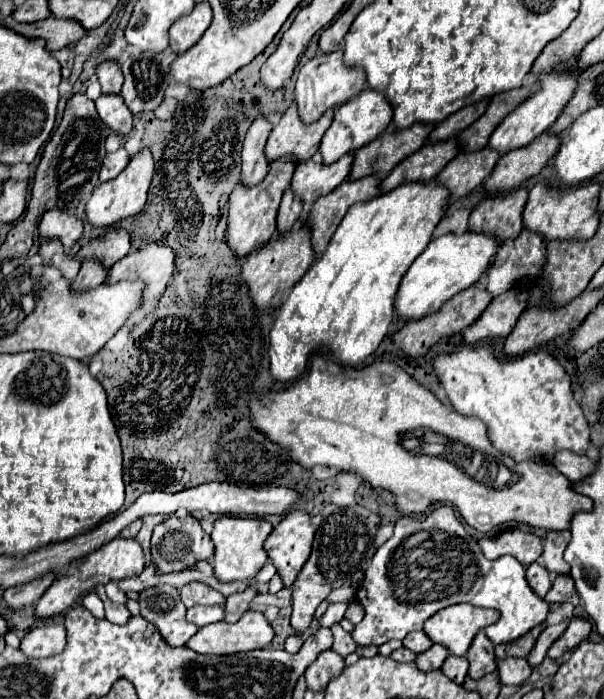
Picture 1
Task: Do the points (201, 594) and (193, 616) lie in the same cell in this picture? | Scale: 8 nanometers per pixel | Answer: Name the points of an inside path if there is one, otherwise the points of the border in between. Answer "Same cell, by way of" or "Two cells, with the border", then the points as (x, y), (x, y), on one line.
Two cells, with the border (187, 608), (192, 608), (196, 605), (225, 605)

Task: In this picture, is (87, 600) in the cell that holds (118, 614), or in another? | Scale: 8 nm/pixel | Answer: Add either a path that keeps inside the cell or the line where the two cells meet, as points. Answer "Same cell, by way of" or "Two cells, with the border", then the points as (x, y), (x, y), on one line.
Two cells, with the border (94, 590), (98, 594), (98, 597), (102, 600), (102, 603), (104, 604), (105, 618)

